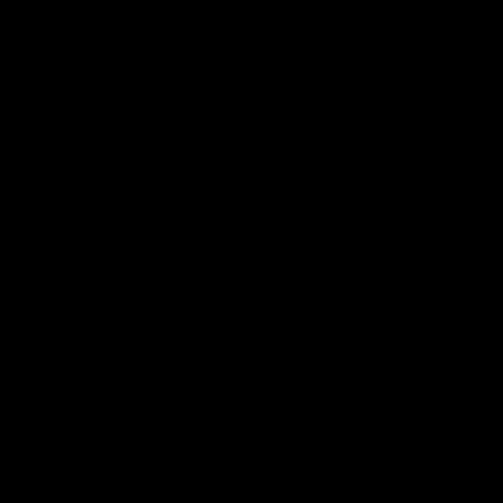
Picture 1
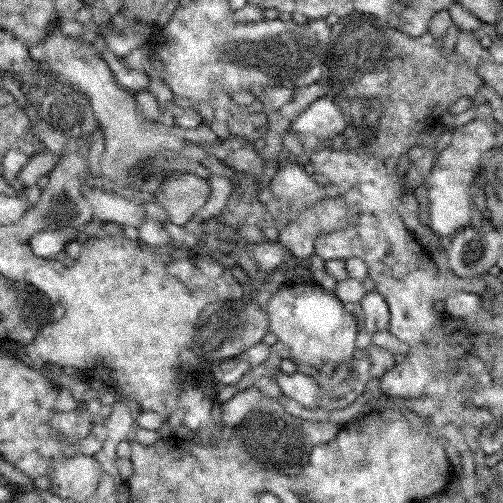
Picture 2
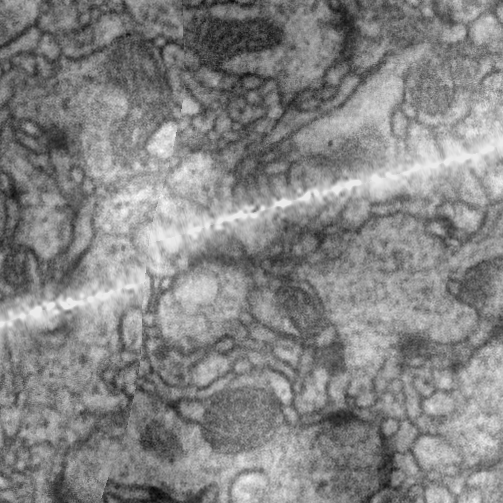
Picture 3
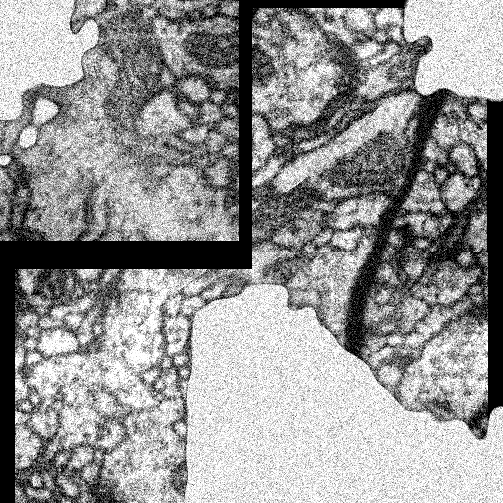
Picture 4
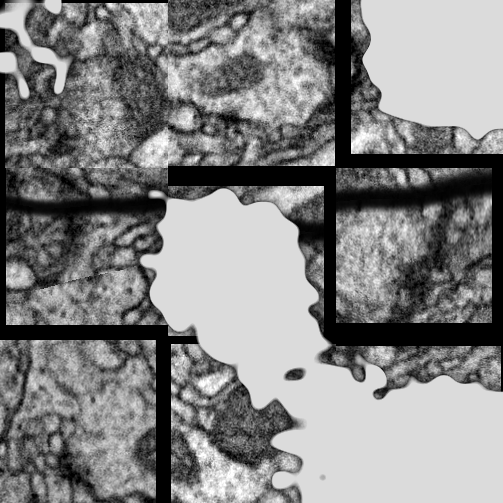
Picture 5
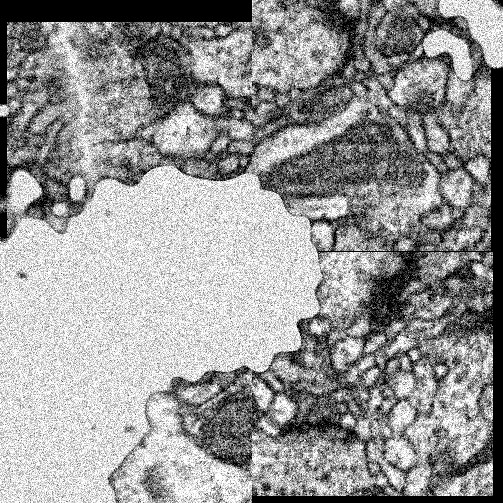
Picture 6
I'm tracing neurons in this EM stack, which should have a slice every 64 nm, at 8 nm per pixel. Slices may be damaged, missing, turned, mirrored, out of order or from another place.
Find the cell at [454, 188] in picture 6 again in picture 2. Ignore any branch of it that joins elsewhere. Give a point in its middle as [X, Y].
[9, 210]

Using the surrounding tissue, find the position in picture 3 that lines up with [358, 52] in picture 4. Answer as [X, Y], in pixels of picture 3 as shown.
[359, 16]

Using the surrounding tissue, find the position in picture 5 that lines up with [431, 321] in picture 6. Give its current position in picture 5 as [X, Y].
[454, 312]

